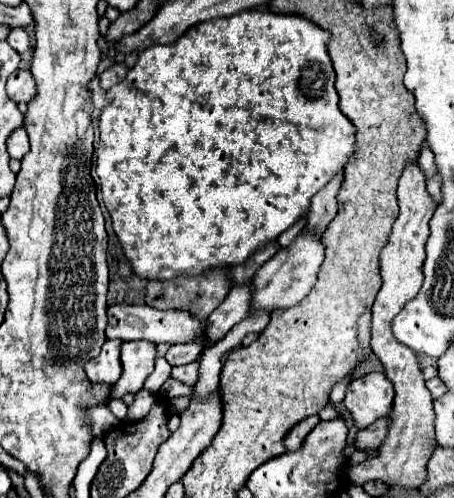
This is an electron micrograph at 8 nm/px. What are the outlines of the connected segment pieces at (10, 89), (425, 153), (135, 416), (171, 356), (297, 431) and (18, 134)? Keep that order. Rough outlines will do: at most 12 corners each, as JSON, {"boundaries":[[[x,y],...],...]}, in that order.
{"boundaries":[[[17,69],[7,83],[15,103],[29,103],[35,95],[31,71]],[[423,145],[419,167],[427,181],[437,173],[433,153]],[[147,389],[135,395],[129,407],[129,421],[141,421],[157,395]],[[201,341],[171,345],[165,359],[171,365],[187,365],[199,359]],[[305,417],[285,435],[285,451],[297,451],[319,417]],[[23,127],[7,139],[7,151],[21,159],[29,151],[29,139]]]}

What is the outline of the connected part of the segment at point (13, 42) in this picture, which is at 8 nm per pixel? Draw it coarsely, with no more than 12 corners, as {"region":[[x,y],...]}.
{"region":[[13,27],[7,43],[17,51],[29,49],[29,35],[21,27]]}

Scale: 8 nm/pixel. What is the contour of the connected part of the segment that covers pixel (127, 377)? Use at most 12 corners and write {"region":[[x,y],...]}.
{"region":[[149,341],[121,345],[123,373],[109,399],[137,393],[153,371],[155,345]]}

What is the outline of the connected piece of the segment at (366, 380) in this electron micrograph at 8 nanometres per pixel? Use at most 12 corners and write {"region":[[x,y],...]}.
{"region":[[383,373],[349,383],[343,403],[365,429],[391,413]]}

